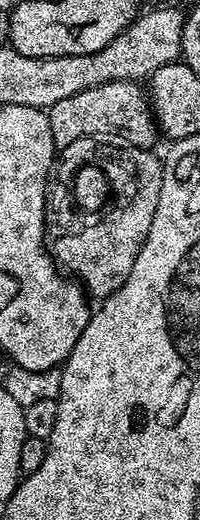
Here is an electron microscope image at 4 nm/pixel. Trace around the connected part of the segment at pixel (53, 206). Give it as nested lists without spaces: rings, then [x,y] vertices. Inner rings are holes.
[[[96,136],[76,138],[72,146],[61,149],[50,178],[46,182],[46,242],[55,261],[71,277],[77,278],[91,297],[105,298],[111,296],[116,290],[120,290],[128,274],[132,274],[136,254],[140,254],[148,238],[148,230],[152,230],[152,218],[156,218],[156,212],[122,210],[118,206],[112,206],[110,210],[118,210],[118,212],[110,216],[112,224],[106,224],[106,226],[98,222],[96,214],[70,214],[68,192],[62,190],[58,182],[72,176],[74,166],[80,164],[80,160],[92,150],[92,144],[95,144],[98,139],[99,137]]]

